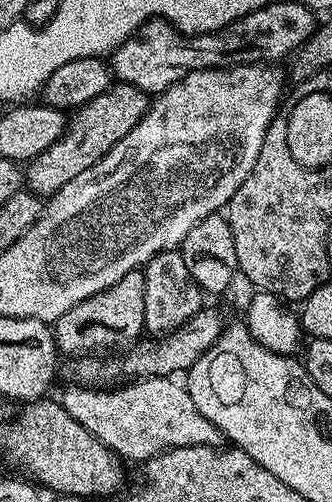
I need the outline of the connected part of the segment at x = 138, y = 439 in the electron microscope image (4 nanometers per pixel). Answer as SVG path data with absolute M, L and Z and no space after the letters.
M147 376L145 378L134 378L121 386L103 386L101 388L91 388L89 386L70 386L60 402L84 430L91 432L104 446L108 446L123 461L138 460L145 462L159 456L162 452L169 451L170 448L184 448L186 446L208 446L213 448L223 443L222 432L200 410L196 410L196 402L192 402L189 391L185 387L178 385L179 381L174 378L164 376Z

